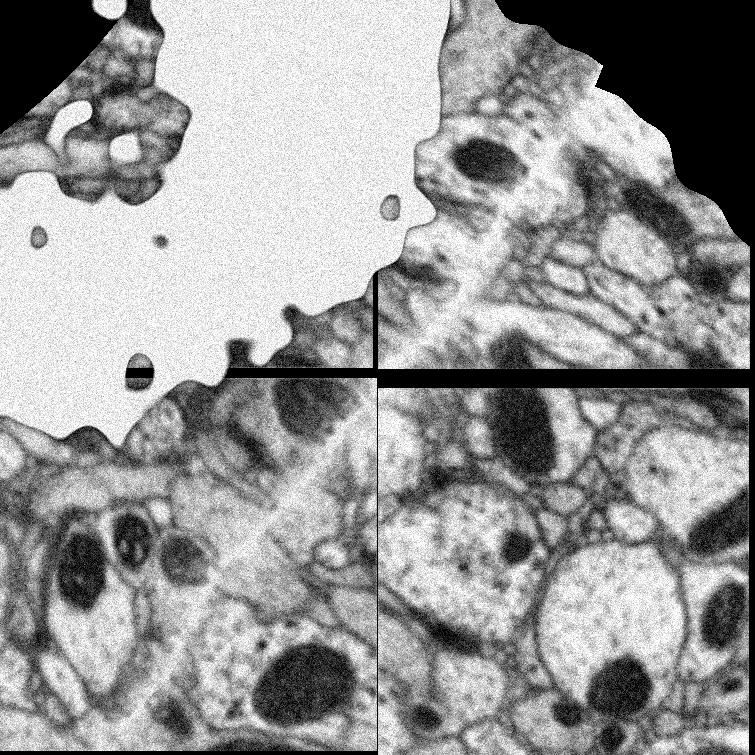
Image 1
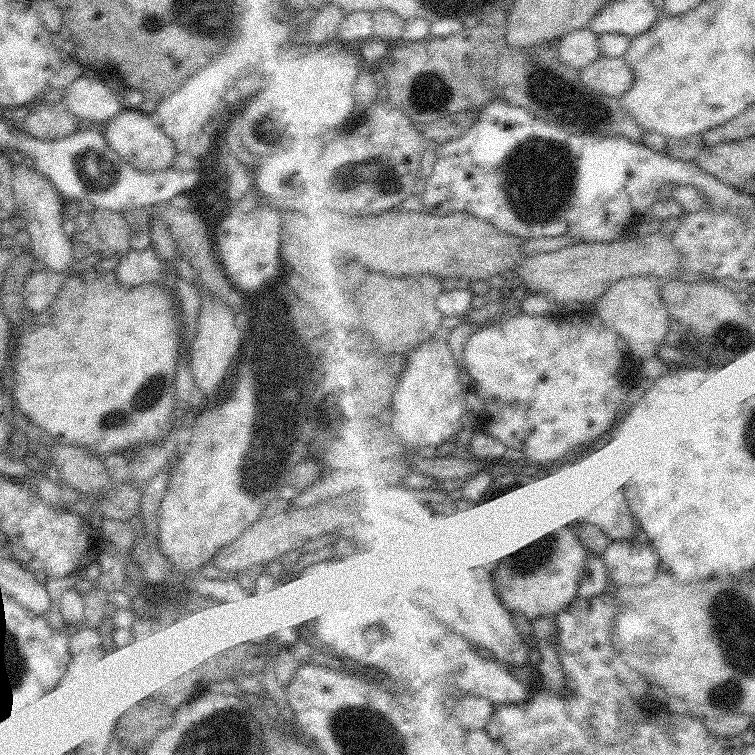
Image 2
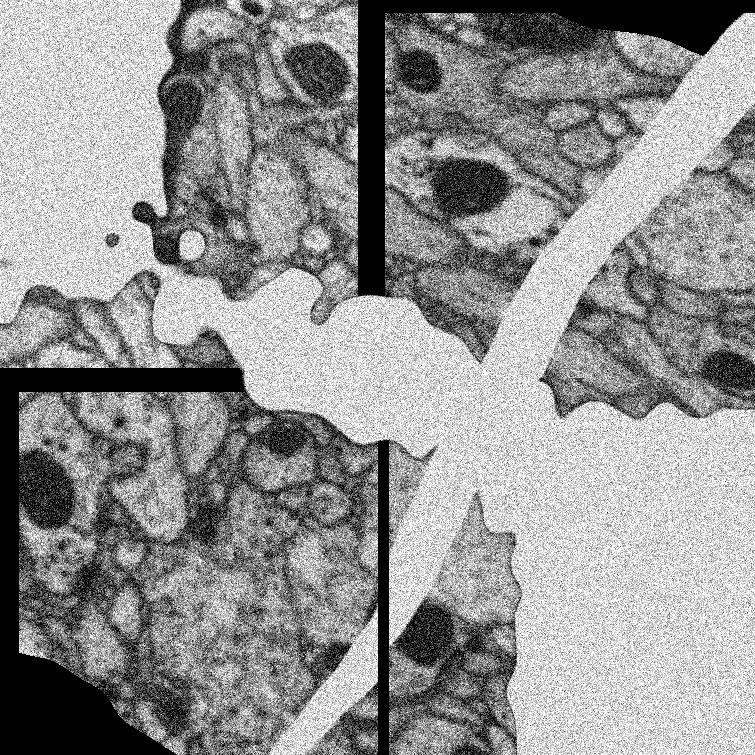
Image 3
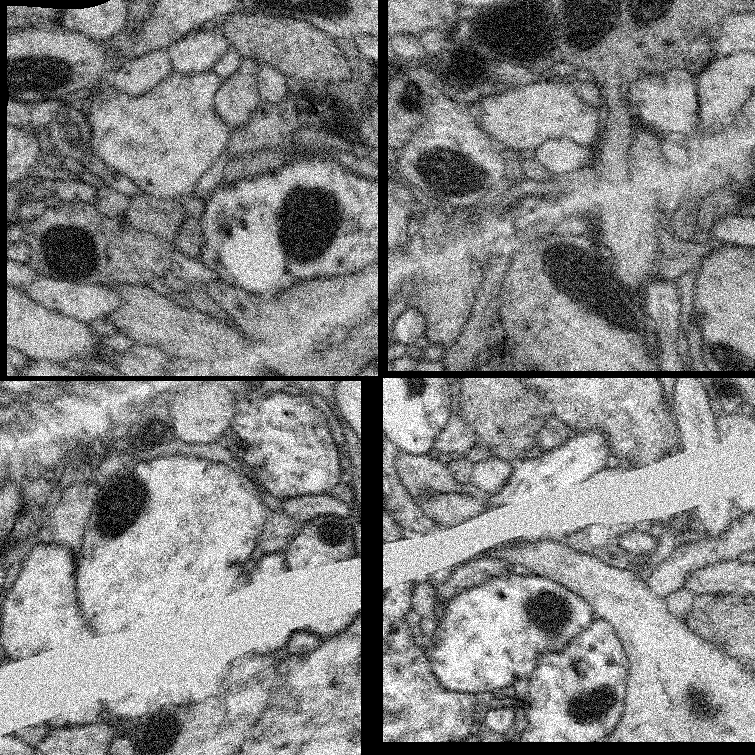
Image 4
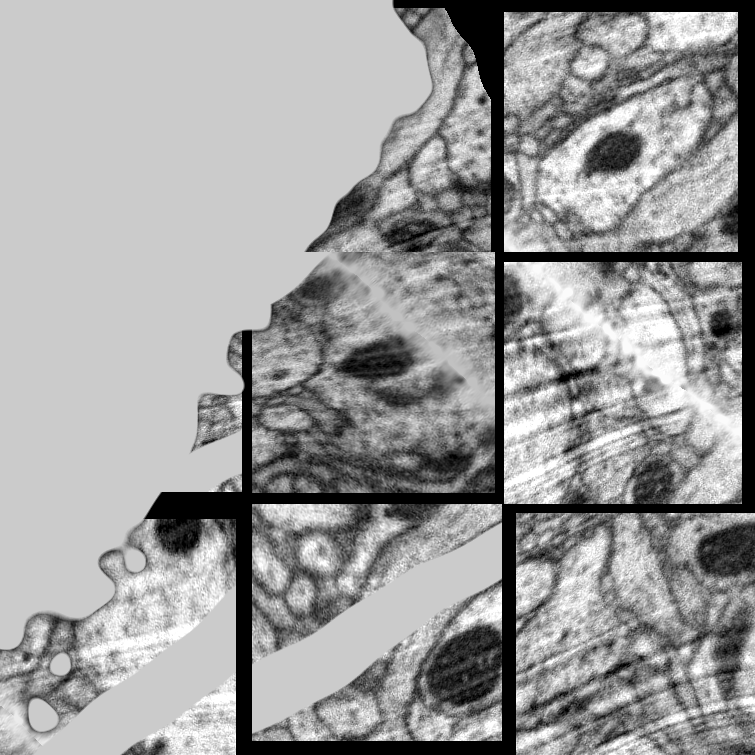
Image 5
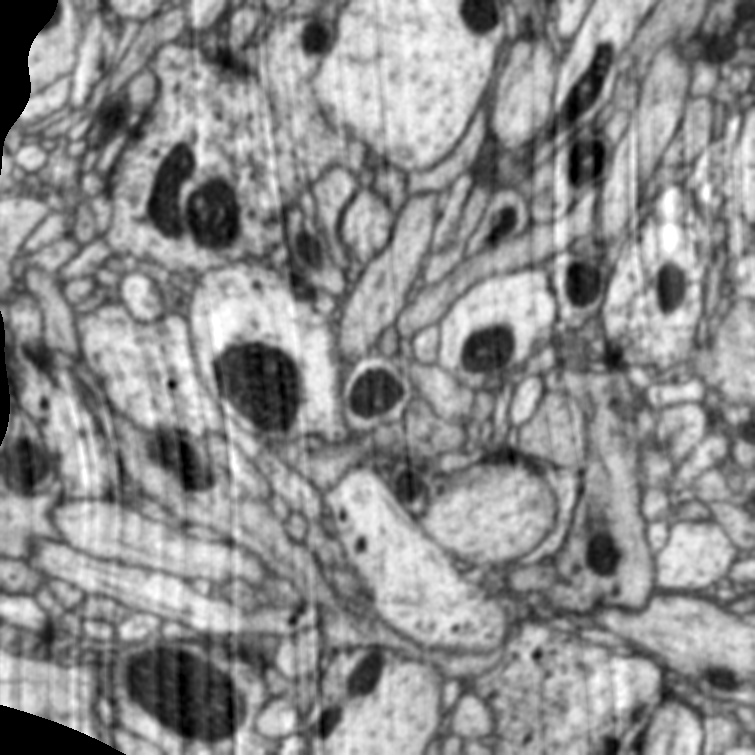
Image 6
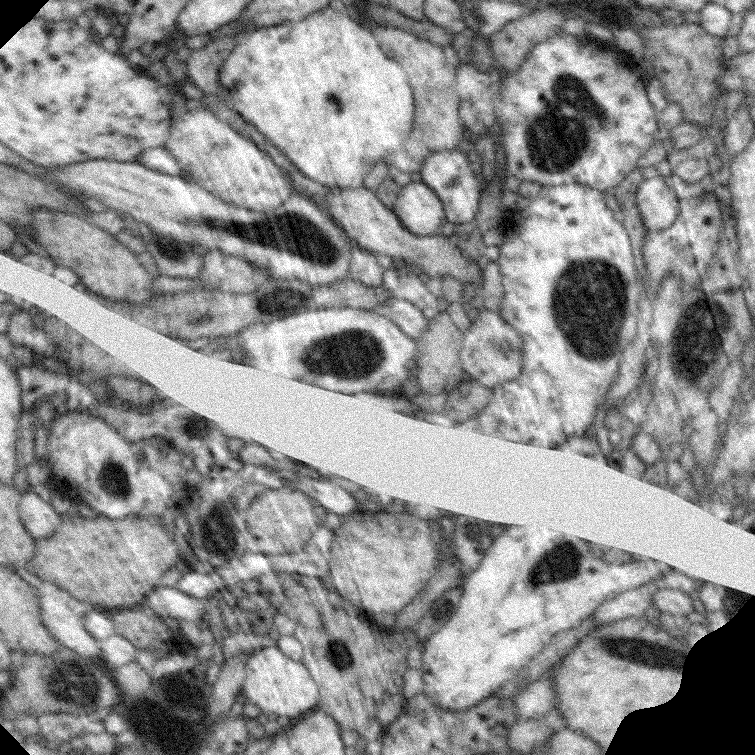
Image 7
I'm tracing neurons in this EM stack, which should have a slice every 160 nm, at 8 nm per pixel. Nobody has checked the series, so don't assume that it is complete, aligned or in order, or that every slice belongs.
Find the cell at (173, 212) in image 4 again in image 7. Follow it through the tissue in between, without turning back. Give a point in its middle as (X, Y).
(196, 315)

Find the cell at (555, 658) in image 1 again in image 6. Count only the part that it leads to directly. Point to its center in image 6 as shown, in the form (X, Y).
(416, 54)

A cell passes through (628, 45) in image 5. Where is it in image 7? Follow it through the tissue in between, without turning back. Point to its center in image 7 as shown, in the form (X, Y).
(8, 541)

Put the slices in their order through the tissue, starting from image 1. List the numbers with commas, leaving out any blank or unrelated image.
1, 2, 3, 4, 5, 6, 7

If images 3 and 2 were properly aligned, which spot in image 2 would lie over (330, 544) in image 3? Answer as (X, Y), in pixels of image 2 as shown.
(644, 602)

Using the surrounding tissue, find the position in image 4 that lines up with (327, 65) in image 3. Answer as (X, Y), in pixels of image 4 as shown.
(448, 167)

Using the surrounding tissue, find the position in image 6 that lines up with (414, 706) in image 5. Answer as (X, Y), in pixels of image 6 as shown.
(250, 439)

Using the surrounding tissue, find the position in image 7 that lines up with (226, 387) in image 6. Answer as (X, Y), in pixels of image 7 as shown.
(625, 294)

